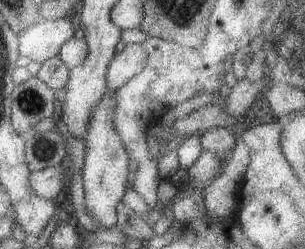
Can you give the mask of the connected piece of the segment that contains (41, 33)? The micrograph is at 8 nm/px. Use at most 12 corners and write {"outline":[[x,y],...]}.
{"outline":[[75,20],[30,24],[19,53],[44,63],[75,38]]}

